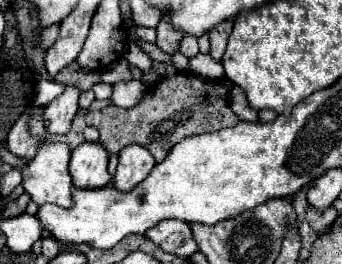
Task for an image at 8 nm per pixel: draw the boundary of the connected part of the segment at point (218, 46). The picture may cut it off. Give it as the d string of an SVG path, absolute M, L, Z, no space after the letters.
M225 21L219 27L215 27L215 29L209 31L209 39L211 39L211 51L209 51L209 55L215 61L221 61L223 59L223 53L225 53L227 39L231 35L231 29L233 29L233 21Z

